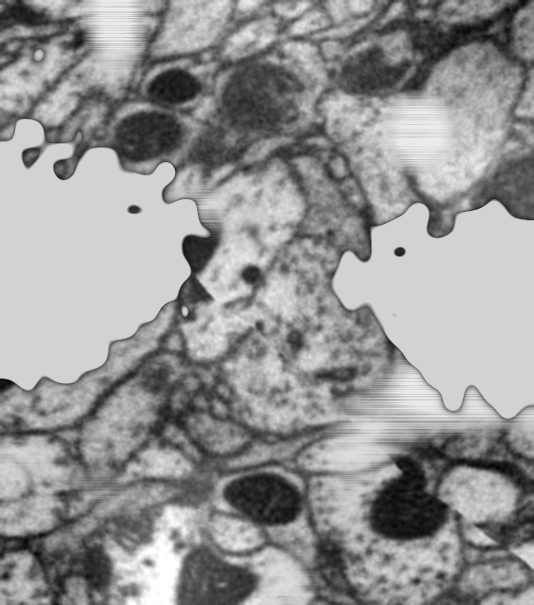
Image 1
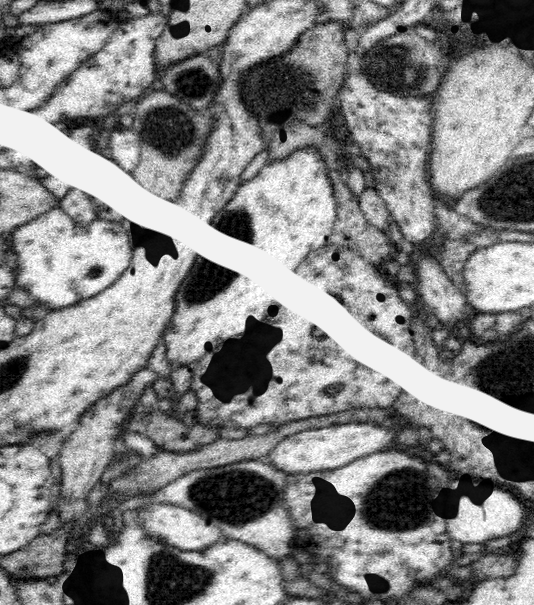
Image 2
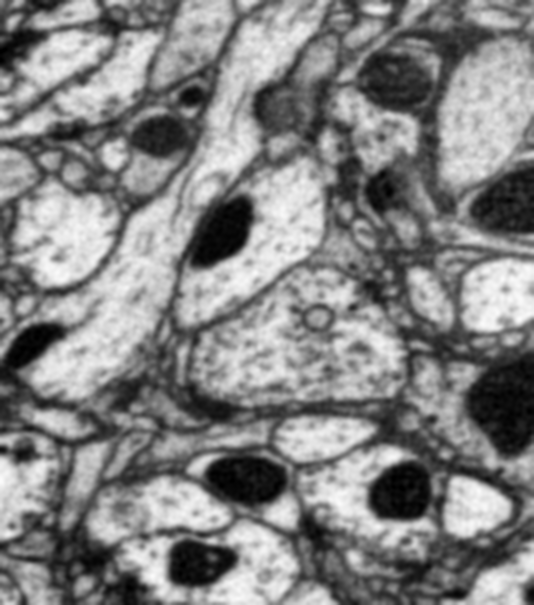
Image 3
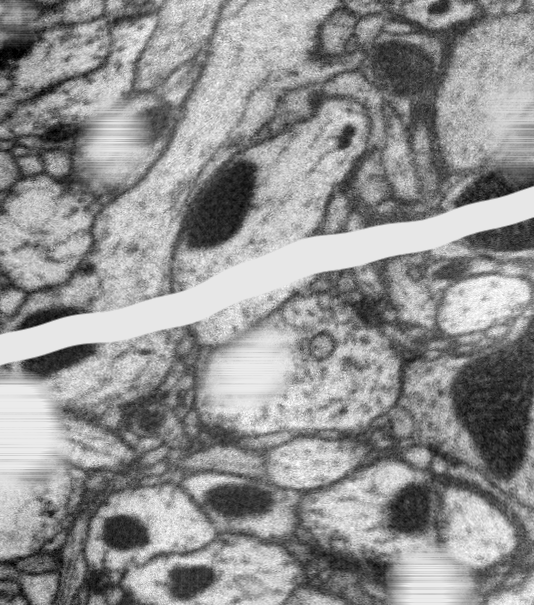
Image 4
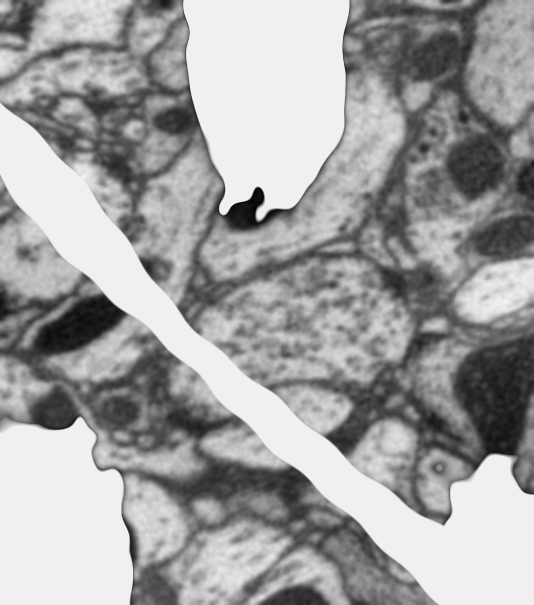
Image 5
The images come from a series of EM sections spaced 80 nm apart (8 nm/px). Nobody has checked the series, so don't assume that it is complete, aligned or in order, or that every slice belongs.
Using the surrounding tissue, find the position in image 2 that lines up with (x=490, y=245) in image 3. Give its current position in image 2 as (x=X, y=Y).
(x=490, y=234)

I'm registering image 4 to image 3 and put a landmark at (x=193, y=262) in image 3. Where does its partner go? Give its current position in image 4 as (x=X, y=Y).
(x=181, y=256)

